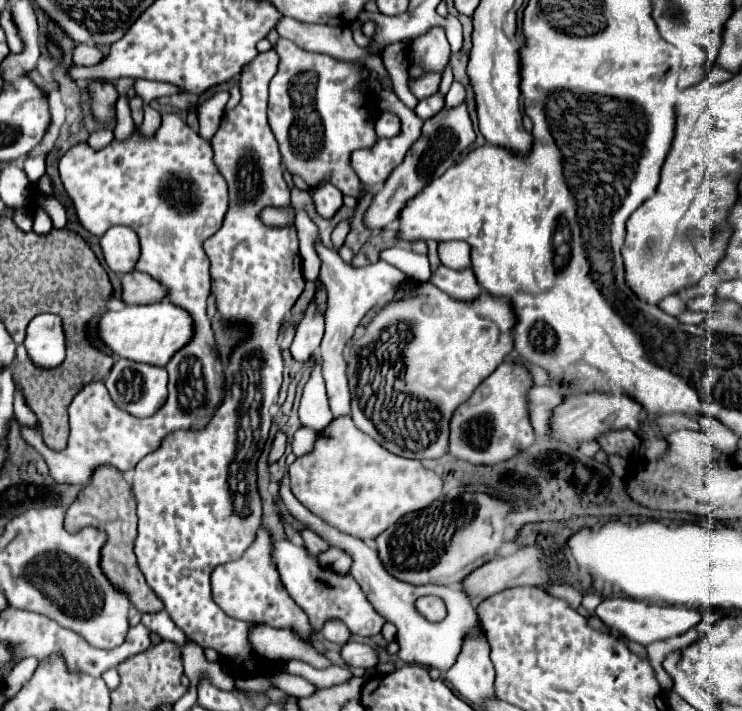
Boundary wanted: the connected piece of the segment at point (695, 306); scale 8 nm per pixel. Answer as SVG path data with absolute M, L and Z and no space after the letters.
M696 297L696 299L688 299L686 301L686 309L688 311L704 311L708 313L708 309L714 307L714 297Z

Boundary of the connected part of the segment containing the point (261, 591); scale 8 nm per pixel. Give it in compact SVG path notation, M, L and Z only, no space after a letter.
M260 527L254 543L238 561L224 563L212 571L212 597L224 613L230 613L230 617L240 617L244 621L262 621L270 627L292 627L302 637L306 637L312 633L308 617L300 613L298 605L284 589L272 561L272 549L272 535L264 527Z

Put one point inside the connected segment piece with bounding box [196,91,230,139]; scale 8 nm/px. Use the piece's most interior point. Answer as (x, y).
(210, 112)

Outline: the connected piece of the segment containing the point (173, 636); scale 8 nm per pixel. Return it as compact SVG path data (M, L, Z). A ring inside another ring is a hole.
M158 611L158 613L144 613L142 615L142 623L156 635L160 635L164 641L172 641L180 647L186 645L186 635L172 625L172 619L168 617L166 611Z

